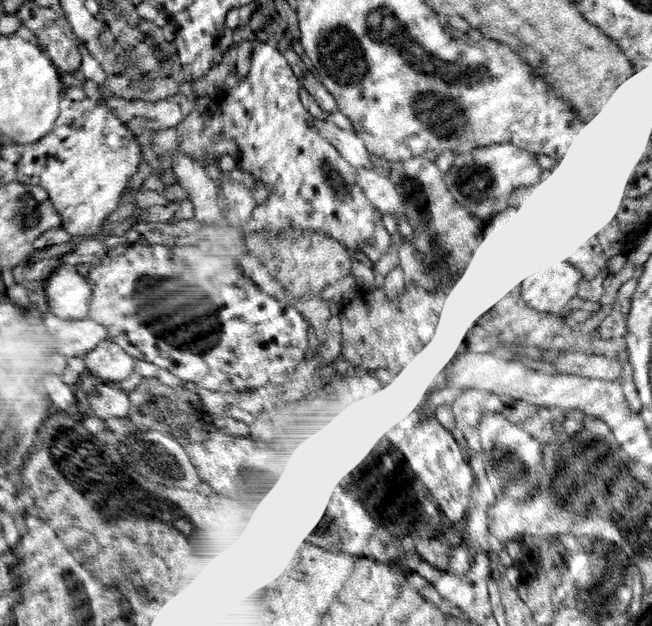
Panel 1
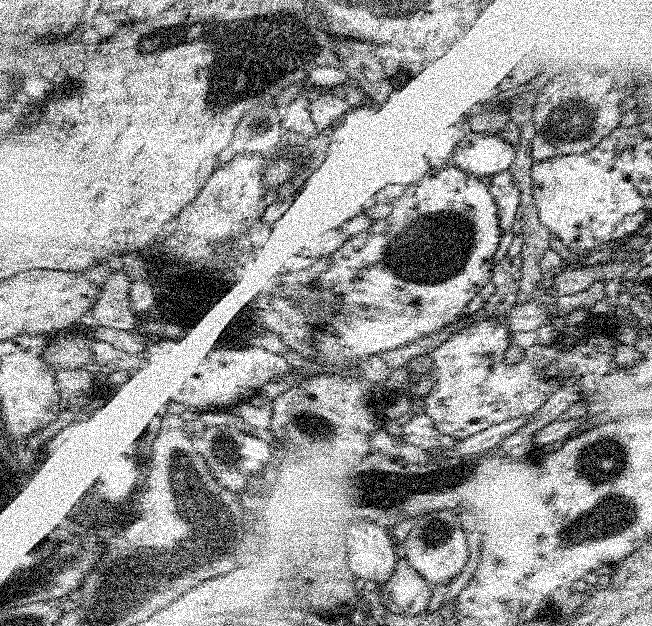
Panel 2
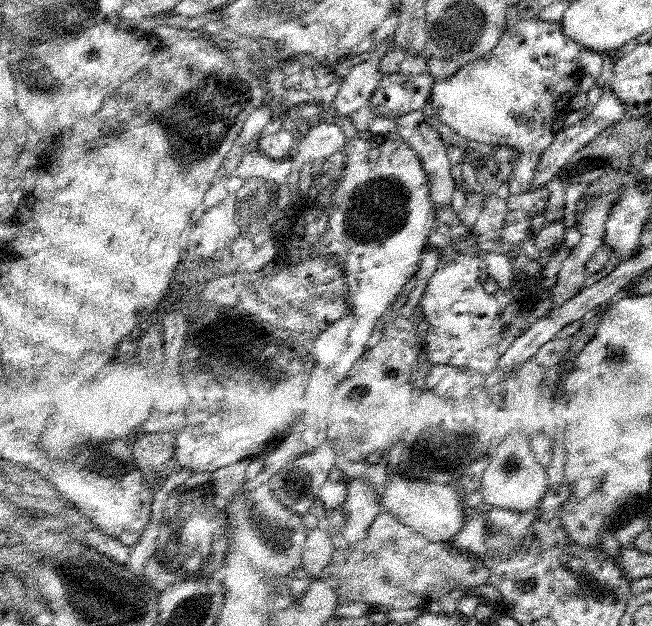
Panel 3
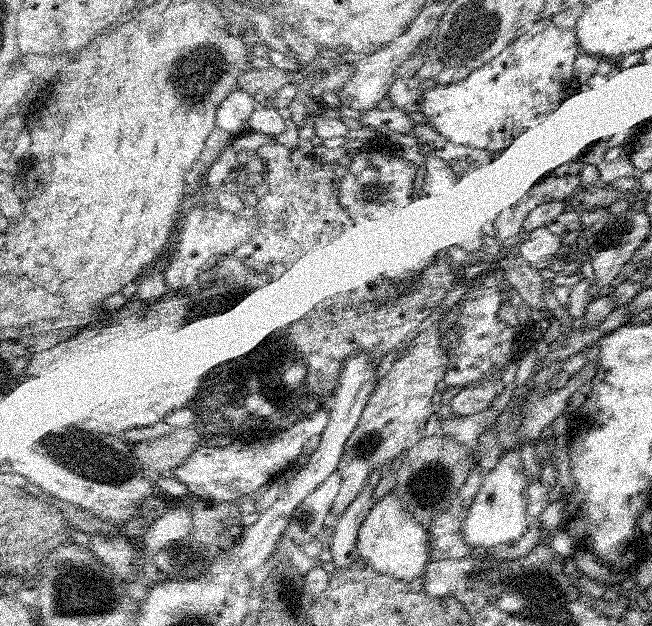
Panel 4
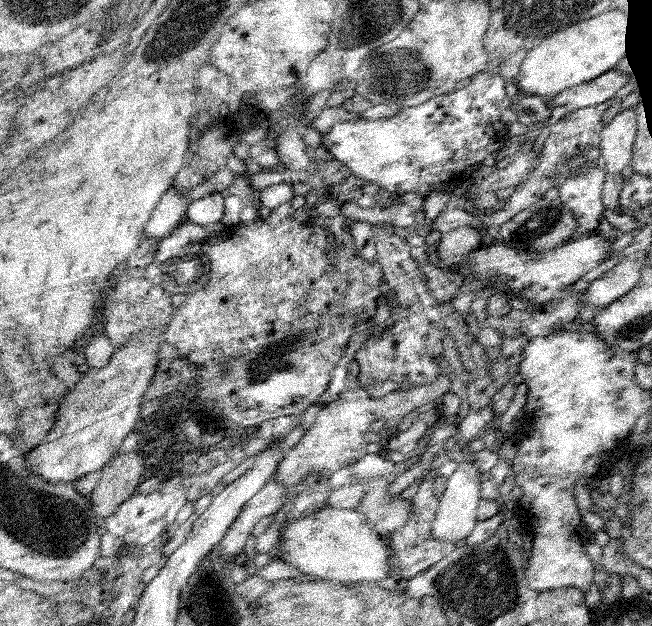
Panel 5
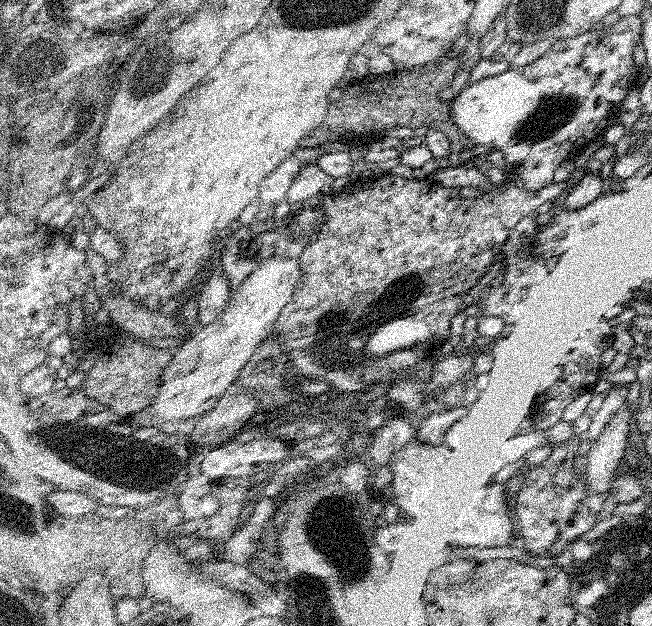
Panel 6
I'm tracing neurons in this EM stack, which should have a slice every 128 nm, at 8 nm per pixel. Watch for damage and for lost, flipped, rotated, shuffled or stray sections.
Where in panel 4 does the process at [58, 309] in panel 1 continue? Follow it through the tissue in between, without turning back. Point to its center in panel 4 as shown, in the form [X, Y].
[408, 93]

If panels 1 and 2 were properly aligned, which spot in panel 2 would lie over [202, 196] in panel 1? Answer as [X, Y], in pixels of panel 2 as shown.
[533, 297]

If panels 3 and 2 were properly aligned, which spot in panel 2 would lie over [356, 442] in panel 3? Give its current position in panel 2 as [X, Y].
[304, 451]

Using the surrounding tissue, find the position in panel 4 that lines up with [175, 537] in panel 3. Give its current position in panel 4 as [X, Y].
[178, 545]

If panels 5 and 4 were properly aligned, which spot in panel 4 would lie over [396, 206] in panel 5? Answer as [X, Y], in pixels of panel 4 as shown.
[463, 167]

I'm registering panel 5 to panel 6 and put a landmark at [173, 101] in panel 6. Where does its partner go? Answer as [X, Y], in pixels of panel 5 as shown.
[43, 151]

